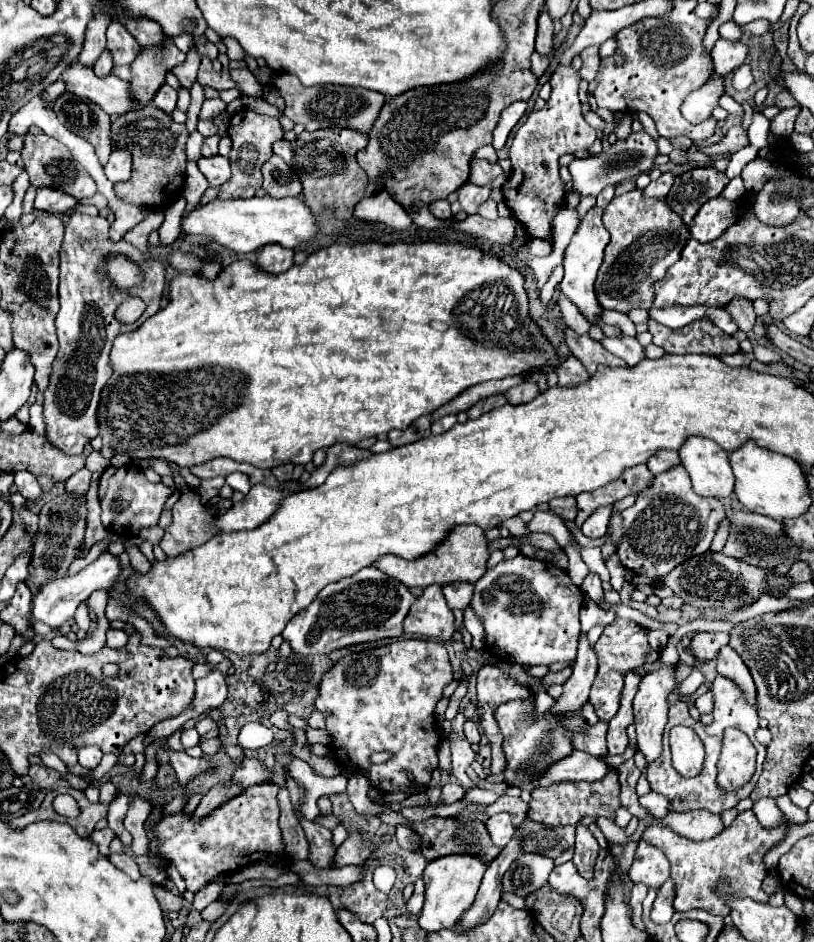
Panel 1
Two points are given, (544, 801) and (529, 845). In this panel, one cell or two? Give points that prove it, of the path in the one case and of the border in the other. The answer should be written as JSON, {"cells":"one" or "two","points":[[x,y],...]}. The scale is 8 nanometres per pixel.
{"cells":"two","points":[[530,820],[536,821],[537,823],[543,825],[550,825],[551,827],[567,825],[576,826]]}

